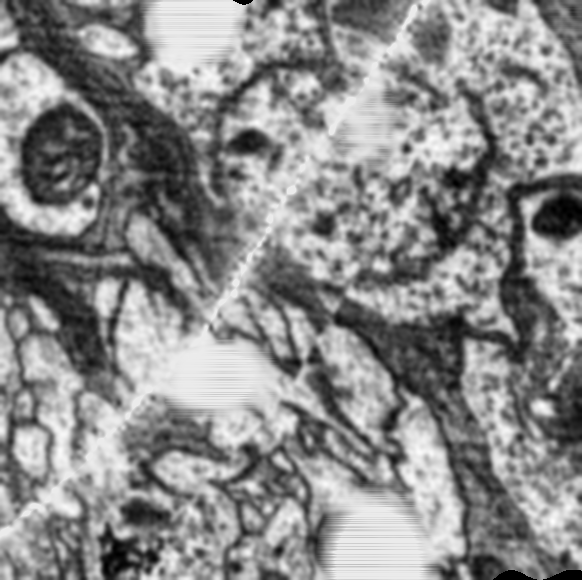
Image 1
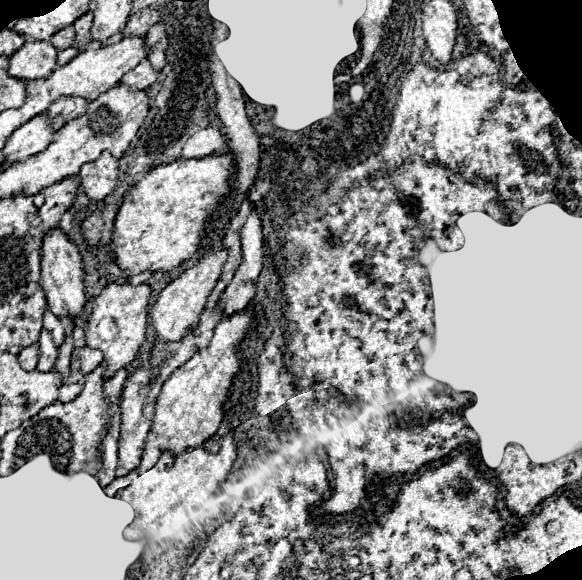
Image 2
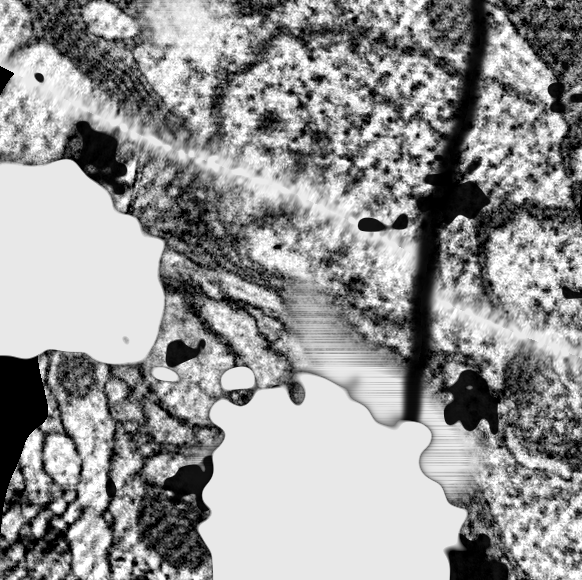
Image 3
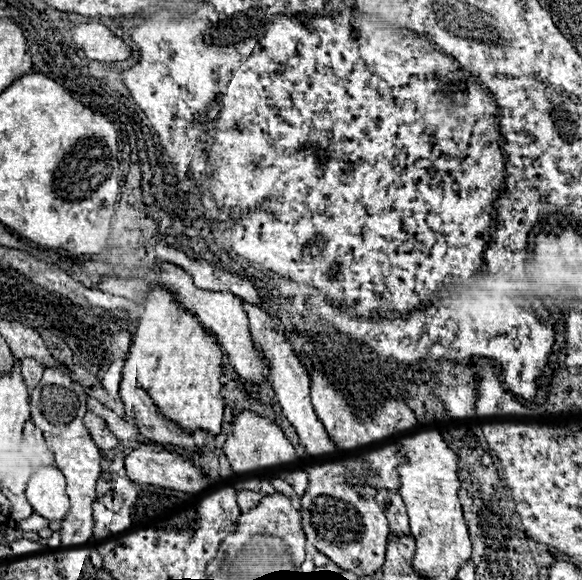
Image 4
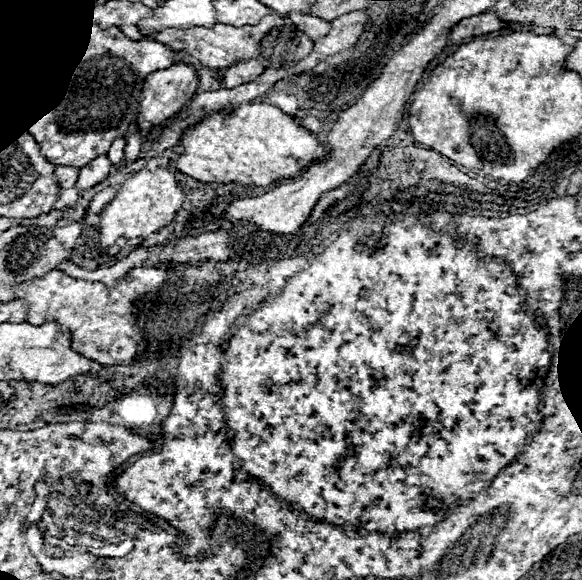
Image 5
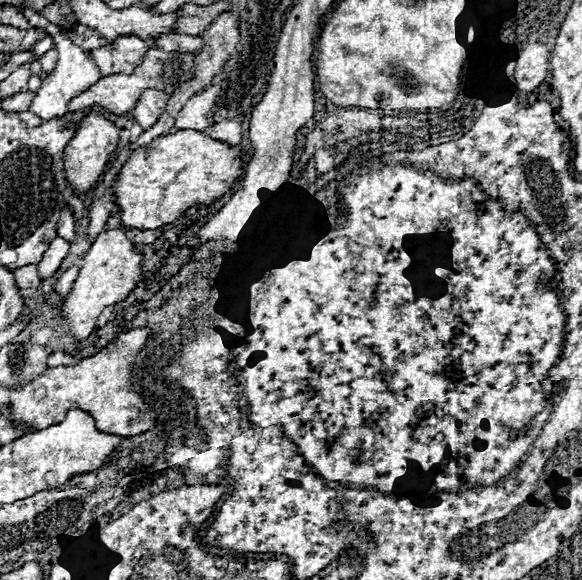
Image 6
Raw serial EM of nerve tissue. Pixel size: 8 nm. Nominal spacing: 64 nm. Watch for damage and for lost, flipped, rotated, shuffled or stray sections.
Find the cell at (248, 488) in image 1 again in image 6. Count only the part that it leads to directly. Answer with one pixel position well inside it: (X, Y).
(66, 224)

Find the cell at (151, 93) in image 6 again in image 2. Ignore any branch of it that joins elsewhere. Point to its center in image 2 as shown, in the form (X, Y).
(98, 179)

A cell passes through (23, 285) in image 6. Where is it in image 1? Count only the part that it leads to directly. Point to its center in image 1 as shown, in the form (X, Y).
(254, 523)

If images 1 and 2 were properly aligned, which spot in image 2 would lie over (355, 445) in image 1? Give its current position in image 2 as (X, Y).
(139, 417)

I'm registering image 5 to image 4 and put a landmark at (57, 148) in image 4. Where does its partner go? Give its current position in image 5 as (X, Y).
(517, 120)

